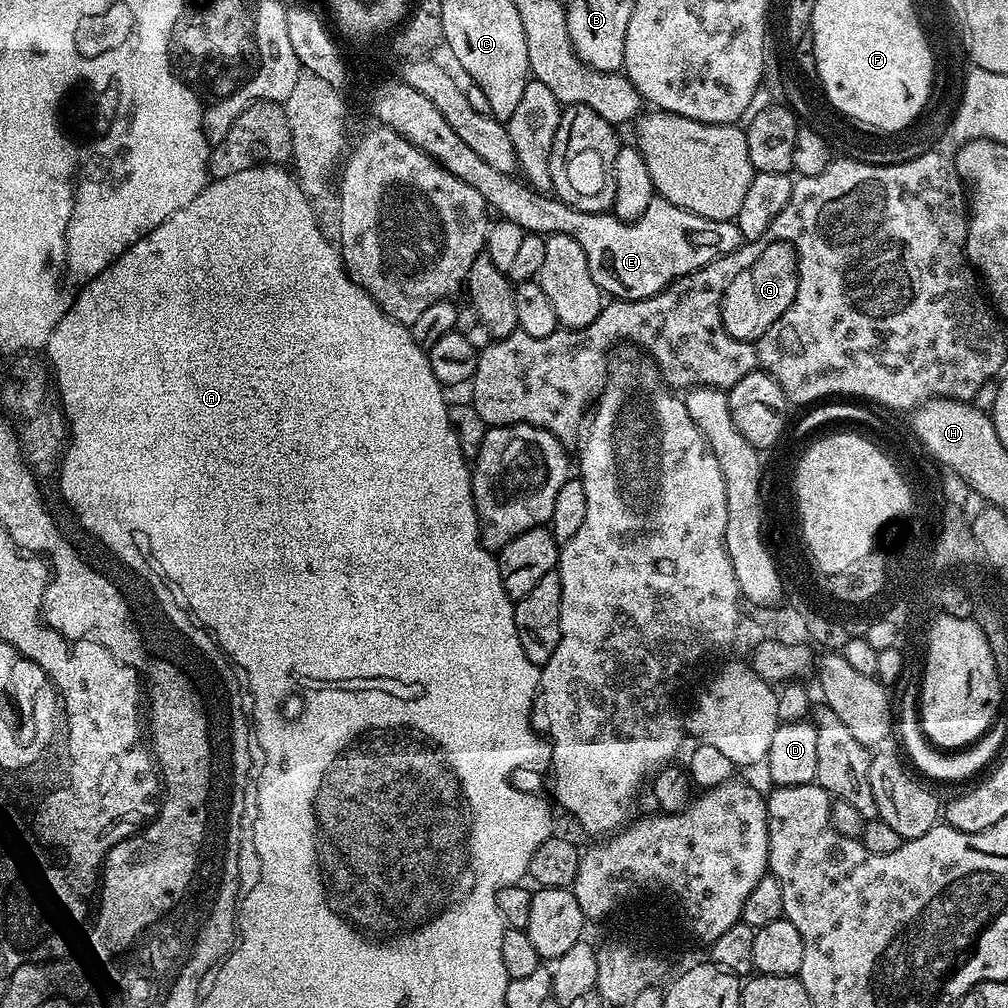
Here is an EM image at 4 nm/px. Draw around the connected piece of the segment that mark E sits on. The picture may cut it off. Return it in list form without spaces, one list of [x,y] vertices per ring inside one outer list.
[[[654,198],[637,220],[617,220],[613,216],[611,220],[600,220],[600,228],[608,228],[608,232],[600,236],[600,248],[588,248],[586,266],[590,266],[590,274],[601,293],[618,300],[645,300],[657,296],[676,280],[697,272],[720,256],[729,256],[742,243],[738,226],[733,221],[702,218],[659,198]]]

